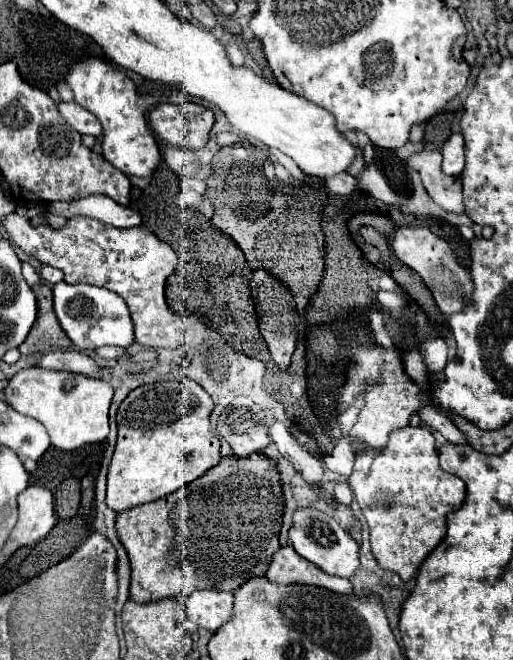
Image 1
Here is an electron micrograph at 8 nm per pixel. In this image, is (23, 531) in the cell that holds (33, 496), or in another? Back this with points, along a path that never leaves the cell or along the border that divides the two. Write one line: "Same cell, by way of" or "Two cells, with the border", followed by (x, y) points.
Same cell, by way of (27, 514)

